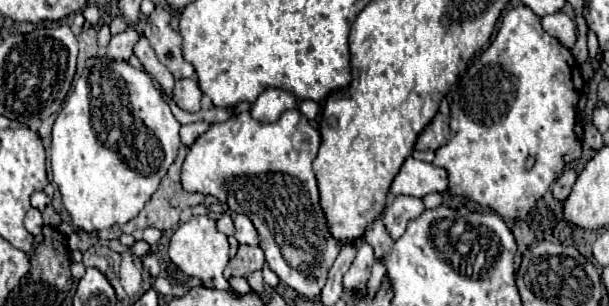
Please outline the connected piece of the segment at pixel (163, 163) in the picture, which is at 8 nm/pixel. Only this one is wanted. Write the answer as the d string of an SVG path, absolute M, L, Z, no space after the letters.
M107 56L89 60L53 124L51 172L63 196L63 206L71 216L71 224L91 234L111 226L123 226L135 218L177 158L181 146L179 128L181 124L145 70L135 70L127 62L117 62Z

